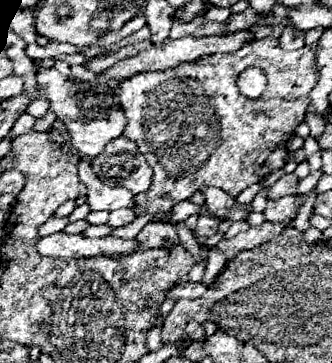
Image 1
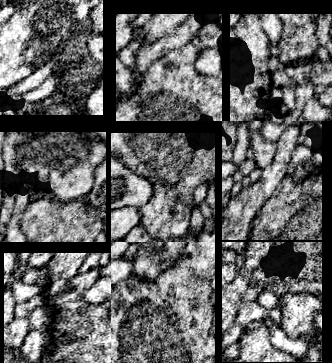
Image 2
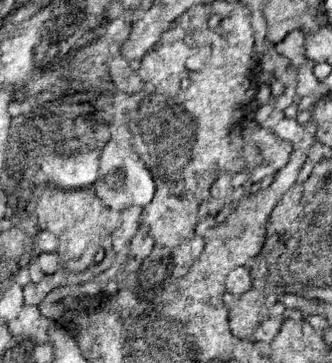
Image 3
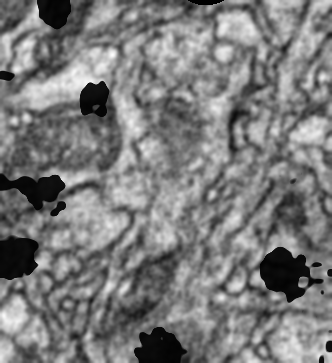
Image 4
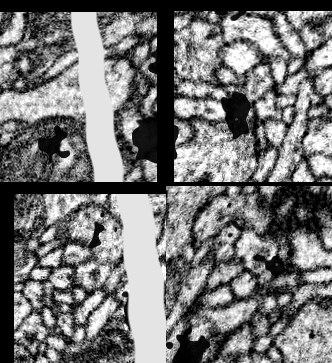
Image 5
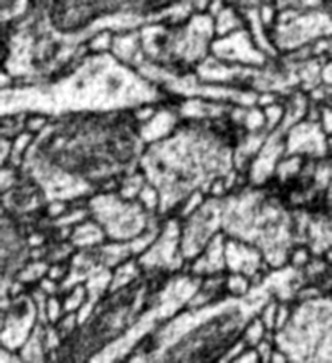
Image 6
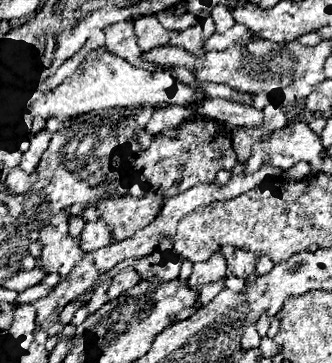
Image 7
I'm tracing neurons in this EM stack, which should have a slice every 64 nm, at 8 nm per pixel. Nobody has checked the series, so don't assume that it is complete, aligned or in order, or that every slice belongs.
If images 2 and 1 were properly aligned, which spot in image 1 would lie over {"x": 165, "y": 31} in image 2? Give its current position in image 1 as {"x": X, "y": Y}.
{"x": 225, "y": 36}

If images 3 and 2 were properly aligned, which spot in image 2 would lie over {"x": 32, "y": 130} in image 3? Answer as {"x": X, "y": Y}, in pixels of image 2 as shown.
{"x": 26, "y": 148}

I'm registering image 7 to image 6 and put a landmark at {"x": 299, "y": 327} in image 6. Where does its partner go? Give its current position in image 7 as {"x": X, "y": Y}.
{"x": 292, "y": 325}

